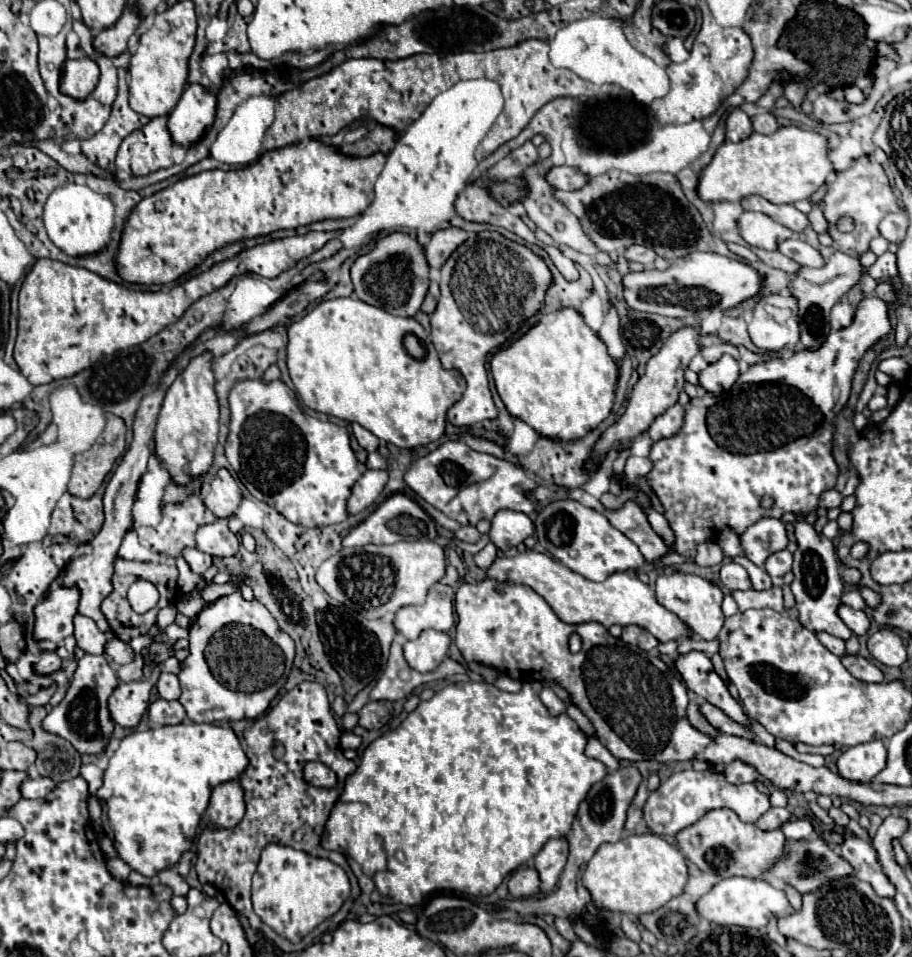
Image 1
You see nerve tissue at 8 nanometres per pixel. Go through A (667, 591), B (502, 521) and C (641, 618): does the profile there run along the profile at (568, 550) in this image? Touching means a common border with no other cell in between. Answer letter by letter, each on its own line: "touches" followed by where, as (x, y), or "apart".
A: apart
B: touches (534, 526)
C: touches (578, 572)

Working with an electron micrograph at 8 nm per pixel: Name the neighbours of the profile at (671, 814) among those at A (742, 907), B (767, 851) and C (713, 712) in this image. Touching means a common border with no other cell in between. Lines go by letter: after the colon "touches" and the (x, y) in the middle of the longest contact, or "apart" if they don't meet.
A: apart
B: touches (712, 810)
C: apart

